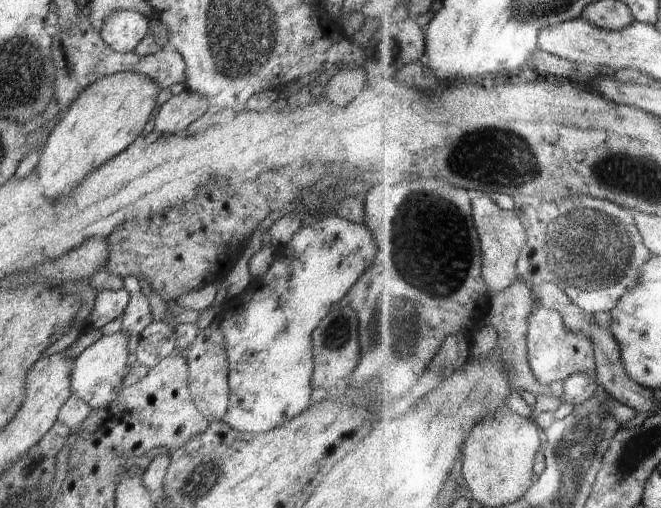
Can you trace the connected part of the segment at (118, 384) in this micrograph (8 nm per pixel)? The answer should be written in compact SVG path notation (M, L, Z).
M122 330L114 334L104 335L100 340L96 340L79 354L72 362L72 372L70 372L71 390L76 396L80 396L90 409L100 410L106 408L112 400L118 398L122 390L122 380L124 378L128 362L127 344L130 336L126 336Z

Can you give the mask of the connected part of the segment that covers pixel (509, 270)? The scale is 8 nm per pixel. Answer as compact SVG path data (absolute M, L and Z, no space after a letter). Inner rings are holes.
M488 193L474 198L474 212L476 212L476 222L482 234L482 244L484 244L484 274L486 282L492 290L492 294L502 294L504 290L510 288L510 282L518 280L518 260L520 260L520 250L528 242L528 232L518 216L516 210L504 210L500 208Z

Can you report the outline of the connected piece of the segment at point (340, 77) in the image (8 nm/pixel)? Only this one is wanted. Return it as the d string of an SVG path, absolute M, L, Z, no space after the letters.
M364 68L354 70L339 70L326 86L326 96L334 108L344 108L348 102L358 96L358 92L366 86L367 74Z

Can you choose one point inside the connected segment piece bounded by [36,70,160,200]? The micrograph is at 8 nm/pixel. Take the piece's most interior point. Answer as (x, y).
(109, 114)

